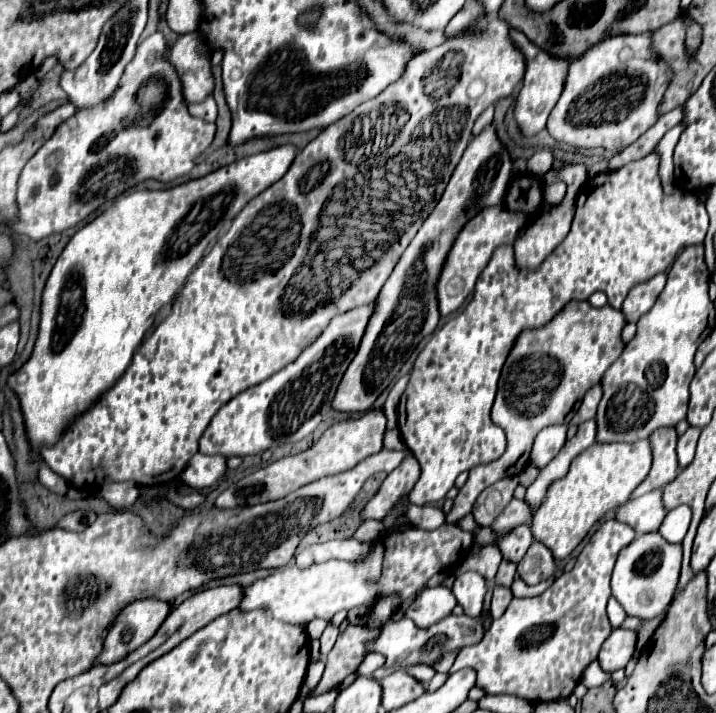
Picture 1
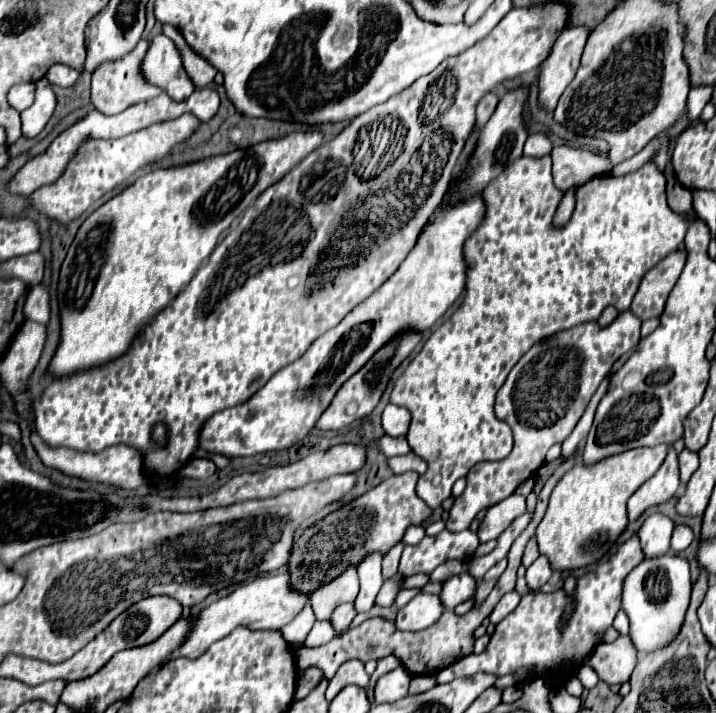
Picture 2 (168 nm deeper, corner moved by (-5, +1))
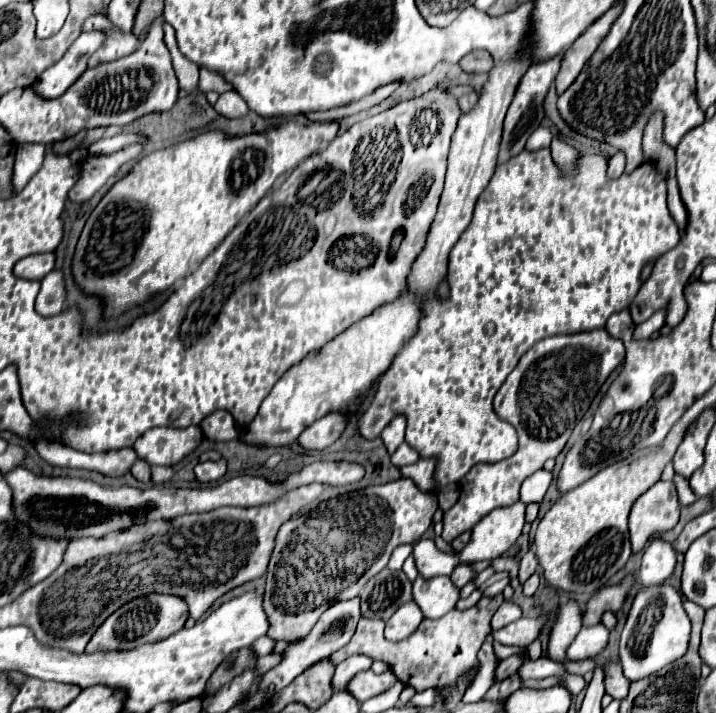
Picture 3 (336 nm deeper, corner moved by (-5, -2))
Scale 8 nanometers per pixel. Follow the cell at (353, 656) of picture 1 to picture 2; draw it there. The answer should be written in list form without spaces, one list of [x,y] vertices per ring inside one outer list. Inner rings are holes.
[[[566,467],[556,469],[552,473],[552,477],[544,483],[544,487],[542,487],[542,491],[538,495],[536,513],[532,515],[530,525],[526,527],[526,531],[522,531],[522,535],[516,537],[514,545],[508,551],[508,567],[506,567],[506,571],[502,573],[502,577],[498,579],[498,585],[492,589],[492,593],[486,597],[486,601],[480,607],[472,607],[466,615],[456,615],[454,611],[444,611],[434,625],[430,625],[424,631],[416,631],[416,633],[396,631],[394,623],[388,621],[388,619],[384,619],[384,617],[366,619],[358,627],[348,629],[342,637],[336,637],[336,639],[332,639],[326,645],[320,645],[320,647],[314,647],[314,649],[296,649],[296,669],[298,671],[304,671],[304,669],[310,669],[310,667],[318,667],[324,673],[324,677],[330,679],[344,661],[360,659],[360,661],[366,663],[370,659],[382,659],[382,657],[394,655],[394,657],[400,659],[400,663],[408,671],[408,675],[416,677],[416,675],[432,675],[432,673],[438,673],[440,669],[446,669],[448,665],[452,665],[454,661],[462,659],[464,655],[468,657],[472,653],[472,649],[474,649],[474,629],[480,627],[482,621],[492,613],[492,609],[500,601],[500,597],[504,593],[508,593],[508,591],[514,589],[514,585],[516,585],[516,569],[520,567],[520,559],[522,559],[522,551],[526,547],[526,541],[534,537],[534,531],[536,531],[540,519],[544,517],[544,511],[546,511],[546,505],[548,505],[548,497],[552,493],[552,489],[556,487],[556,483],[560,481],[560,477],[564,475],[564,469]]]

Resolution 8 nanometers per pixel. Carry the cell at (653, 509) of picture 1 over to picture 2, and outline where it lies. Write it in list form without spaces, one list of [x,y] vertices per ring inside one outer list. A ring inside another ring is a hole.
[[[654,513],[644,521],[644,525],[638,533],[644,559],[662,557],[662,555],[670,553],[672,529],[674,529],[674,523],[666,515],[660,515],[660,513]]]

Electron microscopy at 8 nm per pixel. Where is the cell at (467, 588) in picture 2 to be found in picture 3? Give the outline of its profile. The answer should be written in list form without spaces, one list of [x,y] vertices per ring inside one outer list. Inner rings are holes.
[[[418,576],[414,580],[414,602],[420,604],[424,618],[440,618],[456,608],[460,600],[460,588],[452,582],[450,576],[436,576],[424,580]]]

